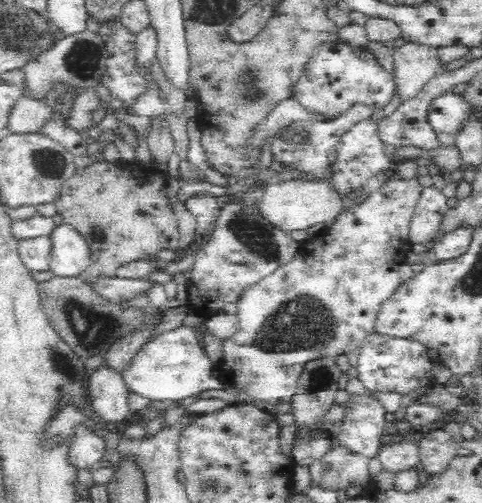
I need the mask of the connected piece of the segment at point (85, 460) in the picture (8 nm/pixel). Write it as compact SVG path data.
M90 425L77 427L77 437L67 449L67 462L77 471L95 465L104 457L106 441L92 430Z

